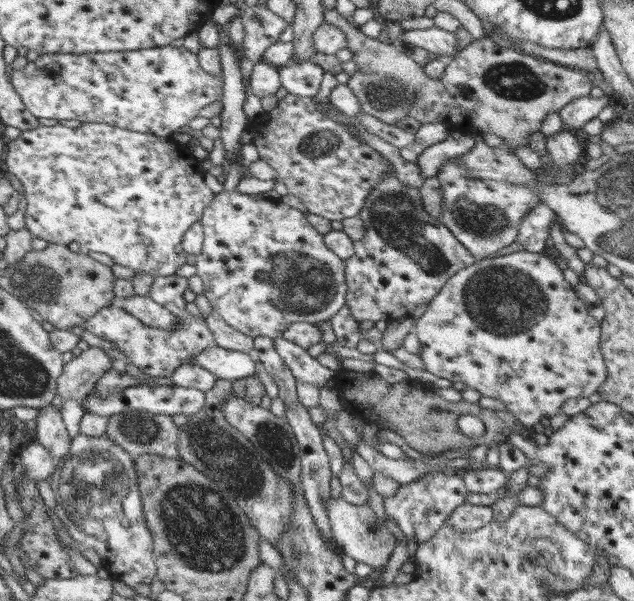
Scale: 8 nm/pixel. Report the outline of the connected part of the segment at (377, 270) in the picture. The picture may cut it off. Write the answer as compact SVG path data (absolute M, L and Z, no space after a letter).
M388 165L388 168L388 173L382 175L384 179L380 179L372 187L357 215L365 225L362 243L355 243L354 255L344 261L345 283L348 287L346 304L358 322L405 319L419 305L428 304L457 271L477 262L451 230L439 220L443 213L444 192L438 177L433 174L420 189L414 189L397 179L392 165Z

